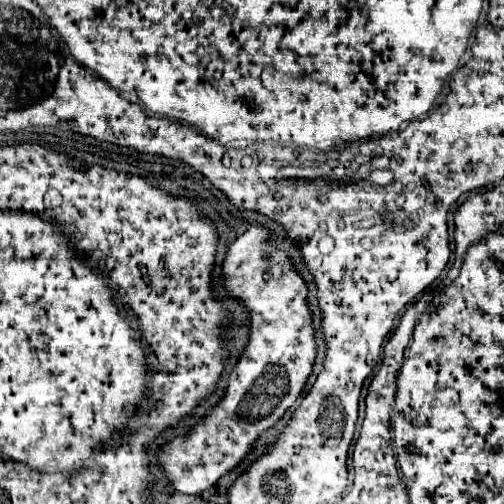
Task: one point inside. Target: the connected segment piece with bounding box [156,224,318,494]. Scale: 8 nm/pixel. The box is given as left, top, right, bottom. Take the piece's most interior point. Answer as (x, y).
(268, 379)

